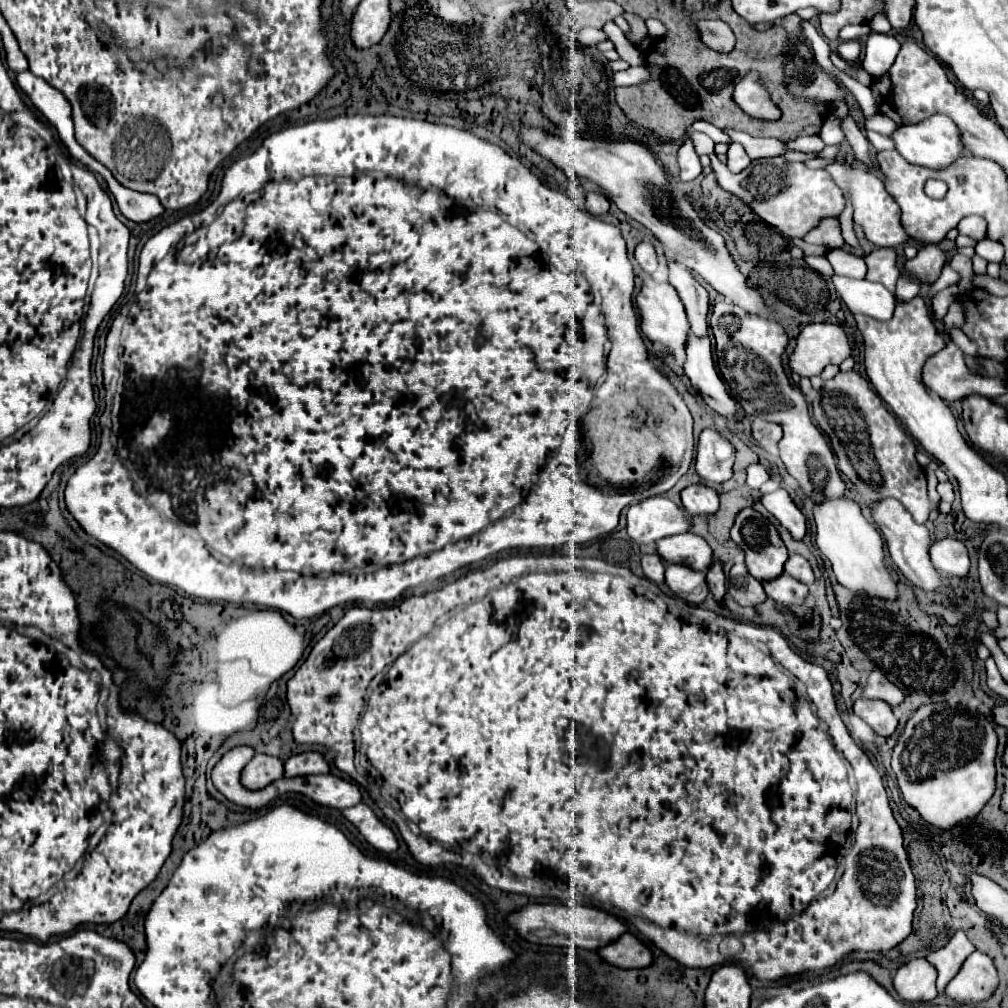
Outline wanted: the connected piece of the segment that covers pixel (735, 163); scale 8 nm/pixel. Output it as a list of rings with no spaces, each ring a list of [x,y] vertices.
[[[730,145],[726,155],[728,155],[726,167],[728,167],[730,171],[734,171],[734,173],[742,171],[742,169],[750,163],[750,157],[746,155],[746,151],[744,151],[744,147],[742,147],[742,145]]]

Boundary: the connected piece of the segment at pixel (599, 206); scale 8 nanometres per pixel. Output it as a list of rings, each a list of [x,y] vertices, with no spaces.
[[[588,193],[586,195],[586,209],[590,215],[594,217],[602,217],[608,213],[610,209],[610,201],[604,193]]]

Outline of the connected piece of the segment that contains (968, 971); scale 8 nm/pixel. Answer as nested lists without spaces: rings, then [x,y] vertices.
[[[974,951],[958,971],[958,975],[948,983],[946,997],[956,1005],[976,1005],[988,1001],[998,987],[998,975],[994,963],[988,955]]]

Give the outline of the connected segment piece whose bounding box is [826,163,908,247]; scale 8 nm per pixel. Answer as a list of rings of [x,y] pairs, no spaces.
[[[832,163],[826,167],[826,171],[830,171],[832,179],[844,193],[850,193],[852,207],[854,207],[854,223],[858,223],[864,229],[866,239],[870,243],[878,247],[896,247],[908,241],[908,235],[900,223],[900,207],[888,195],[888,191],[884,189],[884,183],[876,175],[868,173],[866,167],[862,165],[854,165],[852,169],[846,169],[844,163]]]

